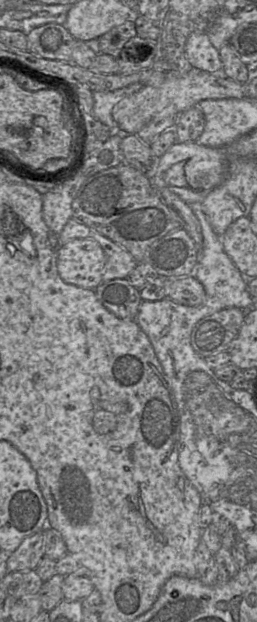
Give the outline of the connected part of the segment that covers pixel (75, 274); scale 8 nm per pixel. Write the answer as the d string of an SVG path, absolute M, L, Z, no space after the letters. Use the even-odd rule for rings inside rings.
M72 239L58 249L57 269L68 284L96 289L103 282L106 255L94 239Z

